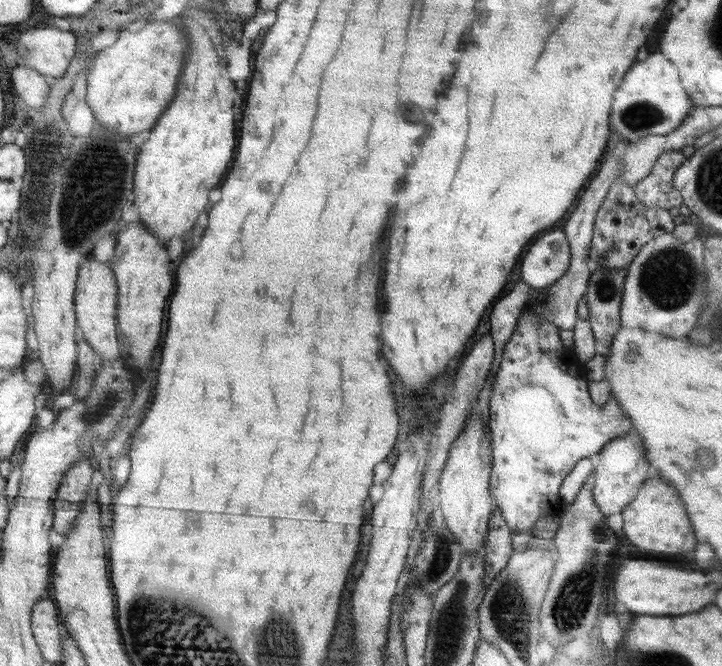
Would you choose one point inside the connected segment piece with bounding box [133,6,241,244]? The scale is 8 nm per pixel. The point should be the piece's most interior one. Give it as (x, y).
(192, 148)

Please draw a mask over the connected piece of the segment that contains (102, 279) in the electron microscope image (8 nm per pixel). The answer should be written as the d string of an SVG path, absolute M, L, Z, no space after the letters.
M95 256L87 258L81 266L79 288L77 288L79 330L85 332L91 346L97 348L105 360L117 360L123 356L121 338L119 338L119 306L121 306L121 284L111 262L103 264Z

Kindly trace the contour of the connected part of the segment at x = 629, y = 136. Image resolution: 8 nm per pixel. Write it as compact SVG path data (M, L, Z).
M649 54L643 62L633 64L625 72L625 84L617 88L617 104L613 104L613 128L629 142L637 142L645 136L669 136L681 122L693 112L695 104L689 100L679 70L661 54Z

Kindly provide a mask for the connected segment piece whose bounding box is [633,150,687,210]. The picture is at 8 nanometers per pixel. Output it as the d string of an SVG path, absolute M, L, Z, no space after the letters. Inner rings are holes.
M681 150L663 152L655 164L653 170L633 188L635 198L643 208L681 208L683 200L679 196L679 190L673 188L673 172L685 162Z

